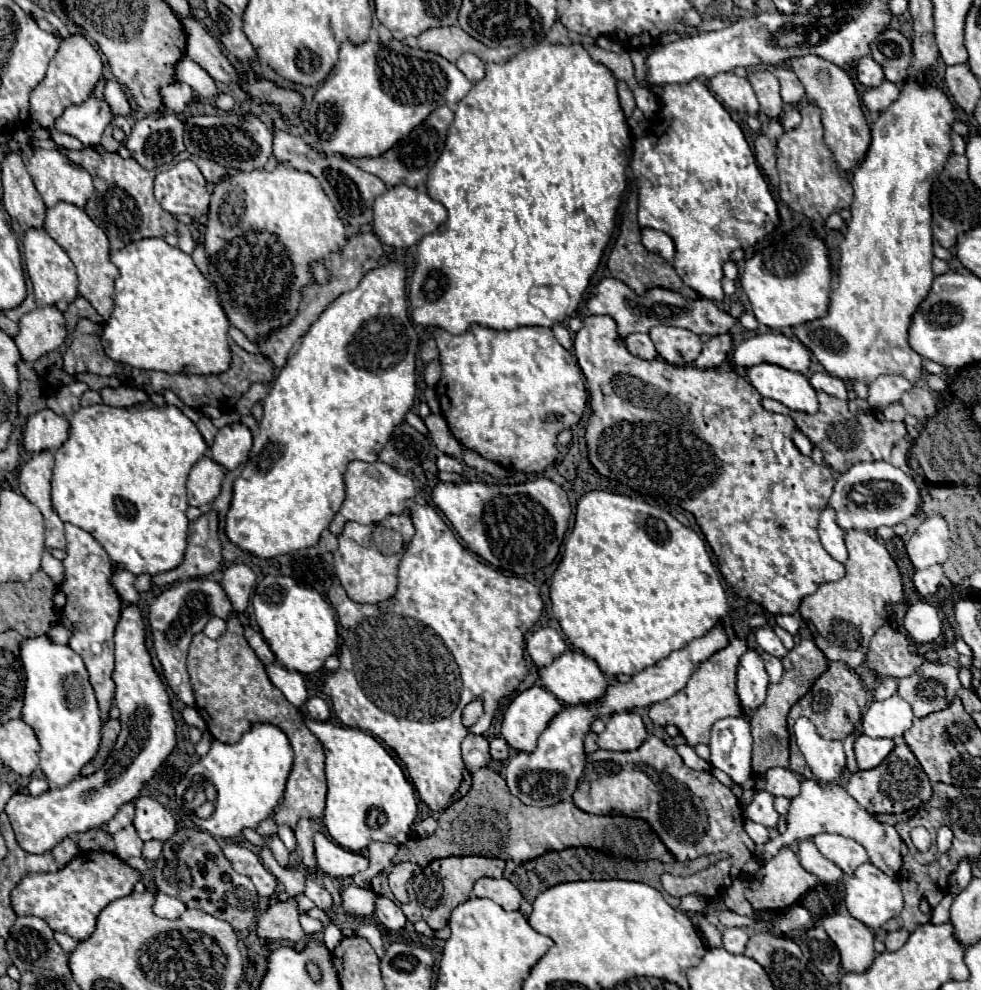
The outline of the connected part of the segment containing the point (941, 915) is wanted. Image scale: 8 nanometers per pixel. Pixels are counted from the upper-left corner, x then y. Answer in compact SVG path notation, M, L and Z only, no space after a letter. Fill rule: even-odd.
M946 894L942 898L942 902L932 910L932 922L934 924L942 924L942 922L950 920L950 904L952 904L952 900L954 900L954 896Z

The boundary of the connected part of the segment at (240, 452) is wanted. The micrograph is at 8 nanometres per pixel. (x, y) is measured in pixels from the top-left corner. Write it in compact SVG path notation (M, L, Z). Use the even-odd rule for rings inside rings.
M232 424L220 428L212 444L212 460L220 464L224 470L234 470L242 462L248 460L248 452L252 448L252 434L242 424Z

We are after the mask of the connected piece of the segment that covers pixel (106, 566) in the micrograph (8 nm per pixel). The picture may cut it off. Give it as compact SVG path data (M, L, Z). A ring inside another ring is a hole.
M66 524L66 552L68 556L64 558L64 568L66 568L66 574L64 574L64 582L56 588L54 596L52 596L52 602L54 602L54 614L56 614L56 620L60 624L64 624L66 628L72 628L72 636L68 640L68 646L84 660L86 664L86 670L90 674L90 684L94 688L94 694L96 694L96 700L98 700L98 708L100 708L100 714L102 714L102 720L106 722L108 720L108 712L110 712L110 706L112 706L112 700L114 700L114 682L112 682L112 670L114 670L114 628L116 628L116 622L120 618L120 608L122 608L122 600L116 592L116 588L110 584L110 578L114 574L114 566L110 564L110 558L106 554L106 550L100 546L100 542L88 534L86 530L74 526L74 524Z

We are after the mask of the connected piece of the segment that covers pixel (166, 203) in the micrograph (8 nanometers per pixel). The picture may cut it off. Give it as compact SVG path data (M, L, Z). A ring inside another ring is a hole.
M182 160L174 168L160 172L154 180L154 196L170 214L188 214L194 218L208 214L210 192L194 162Z

